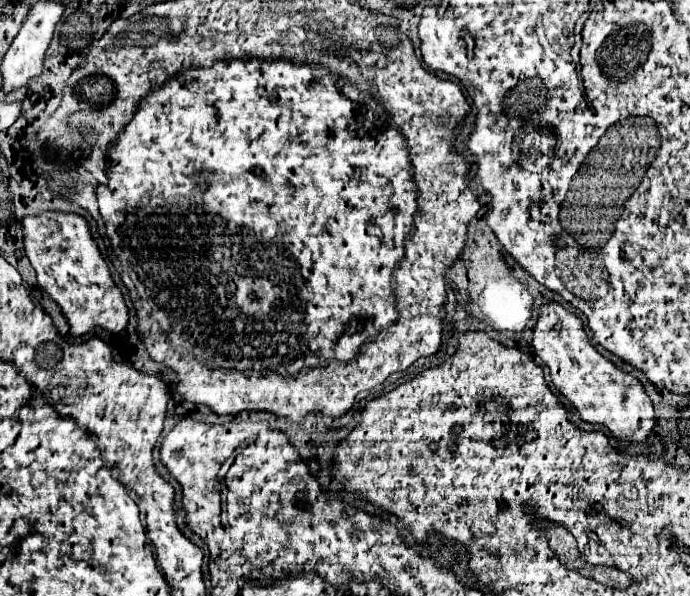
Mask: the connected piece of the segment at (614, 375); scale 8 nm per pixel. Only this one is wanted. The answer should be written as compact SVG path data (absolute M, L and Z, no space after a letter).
M558 302L540 308L532 346L536 356L548 366L556 390L578 410L582 422L606 426L610 434L622 442L638 444L650 436L654 428L654 408L640 380L600 356L600 352L588 342L582 322Z

